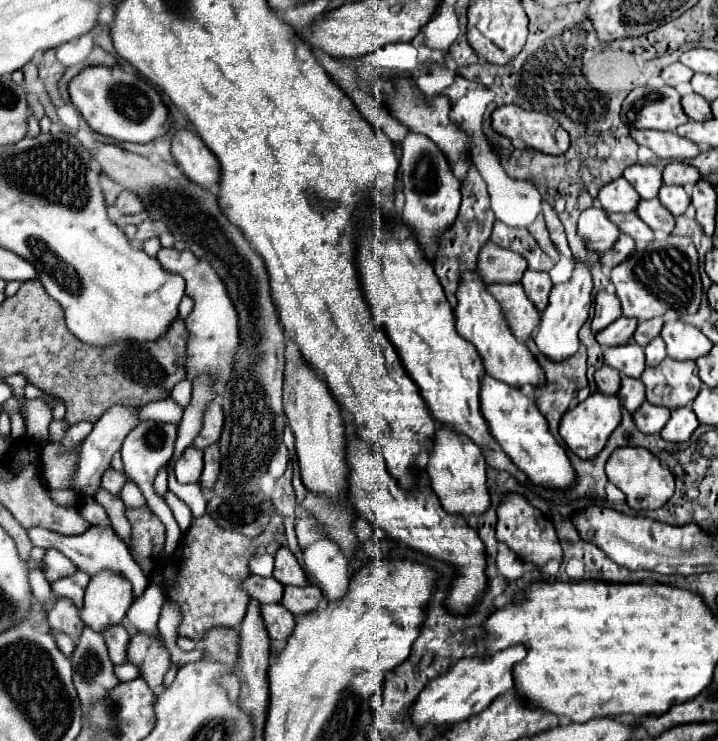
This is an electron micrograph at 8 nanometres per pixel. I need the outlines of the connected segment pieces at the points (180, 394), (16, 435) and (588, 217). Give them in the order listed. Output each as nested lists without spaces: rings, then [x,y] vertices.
[[[181,381],[179,385],[175,385],[171,399],[175,399],[185,409],[189,405],[189,399],[191,399],[191,381]]]
[[[11,413],[11,439],[17,441],[21,437],[25,437],[25,421],[21,417],[21,413]]]
[[[589,207],[581,213],[577,233],[583,241],[587,241],[587,247],[597,253],[605,253],[607,249],[611,249],[613,241],[619,237],[619,229],[611,225],[607,213],[601,207]]]

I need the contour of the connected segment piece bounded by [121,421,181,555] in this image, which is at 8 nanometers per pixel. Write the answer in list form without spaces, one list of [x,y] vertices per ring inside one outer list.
[[[141,421],[133,431],[129,431],[129,435],[125,437],[123,441],[123,447],[121,447],[121,457],[123,457],[123,469],[125,469],[125,475],[135,481],[141,489],[141,493],[145,495],[147,499],[147,505],[149,509],[163,521],[163,525],[167,527],[167,537],[165,537],[165,549],[163,553],[165,555],[171,555],[173,549],[177,547],[179,543],[179,537],[181,537],[181,529],[171,513],[171,509],[167,507],[167,503],[155,493],[153,489],[153,479],[159,471],[161,465],[167,465],[171,455],[173,455],[173,445],[175,445],[175,437],[177,437],[177,425],[171,425],[171,423],[155,423],[155,421]]]

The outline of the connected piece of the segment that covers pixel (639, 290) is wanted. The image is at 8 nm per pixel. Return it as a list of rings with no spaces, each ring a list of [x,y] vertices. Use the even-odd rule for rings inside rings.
[[[671,235],[663,241],[651,241],[645,249],[633,251],[623,263],[611,269],[611,283],[617,289],[623,315],[651,319],[667,313],[669,309],[677,311],[677,315],[695,313],[701,303],[701,279],[697,265],[697,251],[689,237]]]

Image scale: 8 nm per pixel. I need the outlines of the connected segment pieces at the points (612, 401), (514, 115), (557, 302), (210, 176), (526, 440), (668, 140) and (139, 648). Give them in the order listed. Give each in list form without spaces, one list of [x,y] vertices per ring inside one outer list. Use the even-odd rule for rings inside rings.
[[[593,393],[589,395],[583,403],[579,403],[575,409],[569,409],[559,425],[559,435],[565,441],[565,445],[581,459],[593,459],[607,443],[609,435],[615,431],[615,427],[621,421],[621,403],[615,395],[603,395],[603,393]]]
[[[503,105],[497,107],[491,115],[493,129],[507,139],[521,139],[527,147],[561,155],[569,149],[567,131],[549,115],[539,111],[527,111],[519,105]]]
[[[575,263],[575,271],[573,271],[573,277],[571,277],[569,283],[553,287],[551,297],[549,297],[549,305],[543,311],[543,319],[541,319],[539,331],[533,337],[535,343],[537,343],[539,353],[545,355],[549,361],[561,363],[561,361],[565,361],[565,359],[569,359],[569,357],[573,357],[577,353],[577,349],[581,345],[577,333],[583,327],[583,323],[587,321],[587,317],[589,317],[591,289],[593,289],[591,273],[589,273],[589,269],[583,263]]]
[[[179,131],[173,137],[171,153],[191,181],[205,187],[215,187],[219,183],[221,167],[217,157],[191,131]]]
[[[483,375],[479,403],[481,403],[481,413],[489,425],[491,437],[495,437],[497,445],[511,457],[511,461],[521,471],[529,475],[533,483],[555,489],[565,489],[575,483],[575,473],[565,449],[549,433],[545,417],[539,413],[537,405],[527,395],[527,391],[507,385],[503,381],[495,381],[489,375]]]
[[[631,129],[631,137],[637,145],[649,147],[657,157],[667,161],[685,161],[697,157],[699,153],[697,145],[679,137],[676,130]]]
[[[135,633],[127,645],[127,659],[139,669],[141,679],[147,681],[151,691],[157,693],[163,687],[163,677],[171,667],[171,657],[163,639]]]

